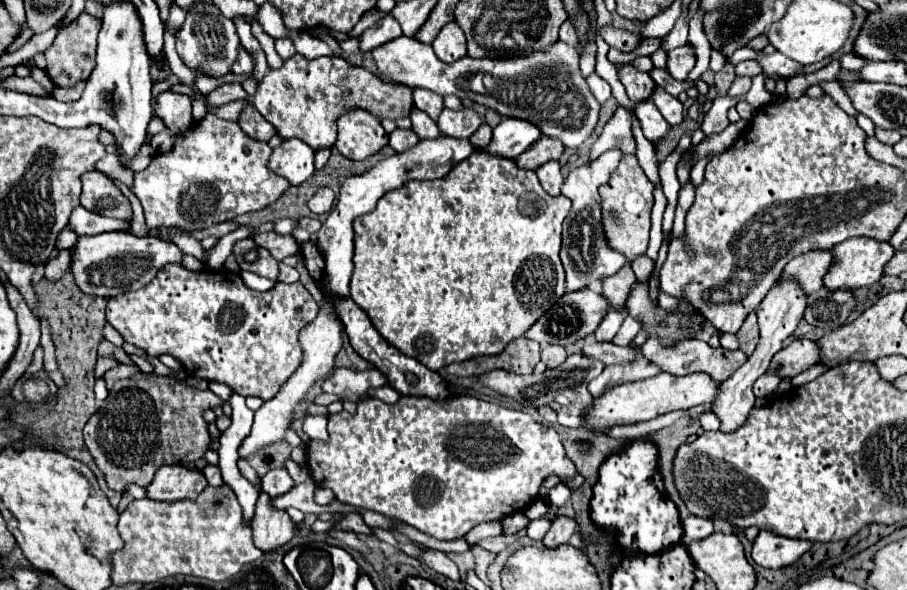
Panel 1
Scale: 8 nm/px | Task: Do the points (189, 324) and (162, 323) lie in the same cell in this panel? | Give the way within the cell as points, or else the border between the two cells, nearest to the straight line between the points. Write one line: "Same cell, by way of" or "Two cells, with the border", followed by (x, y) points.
Same cell, by way of (175, 324)

